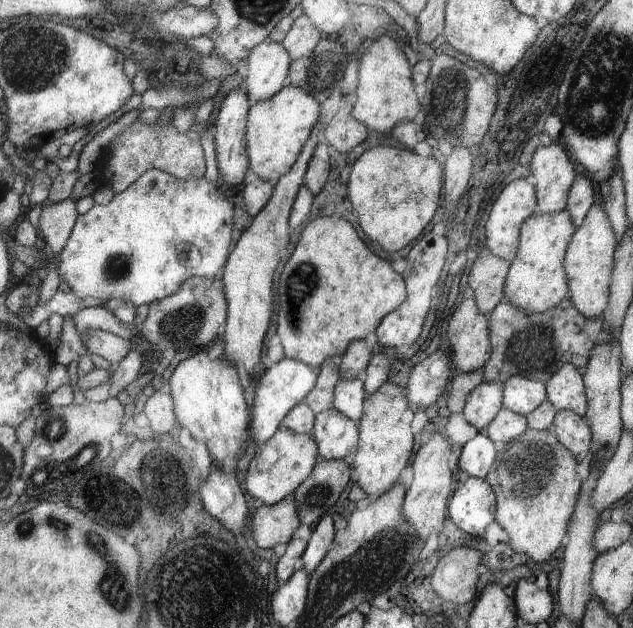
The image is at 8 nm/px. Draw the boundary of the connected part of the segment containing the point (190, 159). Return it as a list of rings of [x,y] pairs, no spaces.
[[[135,119],[101,151],[101,161],[93,165],[93,175],[99,185],[113,187],[115,193],[119,195],[129,187],[133,187],[133,183],[137,183],[147,171],[153,169],[161,169],[179,179],[203,179],[207,171],[207,163],[205,163],[205,149],[201,145],[199,127],[191,127],[189,131],[181,133],[173,125],[173,121],[165,125],[161,121],[149,125],[143,123],[141,119]]]

